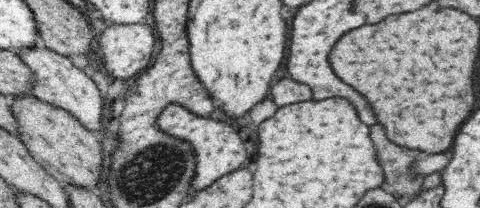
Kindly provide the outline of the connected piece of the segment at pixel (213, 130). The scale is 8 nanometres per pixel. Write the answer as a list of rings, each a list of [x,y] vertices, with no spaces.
[[[170,104],[164,108],[157,118],[157,127],[164,133],[187,142],[195,154],[195,175],[191,182],[191,190],[198,192],[216,182],[220,176],[234,172],[246,162],[246,148],[240,136],[234,132],[234,126],[225,121],[198,116],[179,104]]]

